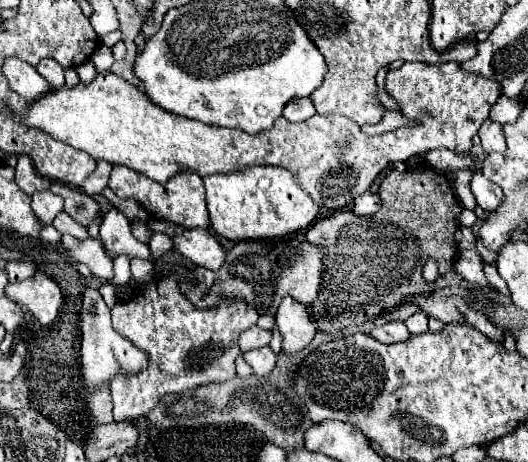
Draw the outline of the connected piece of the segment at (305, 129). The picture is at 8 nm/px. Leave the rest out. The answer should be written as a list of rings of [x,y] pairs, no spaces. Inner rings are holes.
[[[406,62],[402,68],[388,72],[384,90],[398,102],[402,114],[414,120],[414,124],[380,136],[362,134],[358,124],[337,114],[316,114],[296,124],[278,118],[268,132],[258,132],[256,136],[230,128],[196,124],[196,120],[184,120],[184,116],[168,116],[168,112],[156,108],[156,104],[152,104],[136,86],[112,72],[98,74],[92,84],[78,84],[74,88],[62,86],[60,90],[40,96],[28,104],[24,114],[18,114],[18,120],[76,150],[88,152],[94,160],[128,166],[156,182],[166,182],[186,168],[200,176],[208,176],[232,172],[248,164],[284,166],[298,174],[302,188],[316,200],[316,204],[336,210],[370,190],[376,176],[390,162],[406,162],[410,156],[436,148],[448,148],[458,154],[470,152],[472,136],[482,122],[488,120],[490,108],[500,98],[500,84],[496,80],[484,80],[474,72],[464,72],[456,62],[436,66]]]

